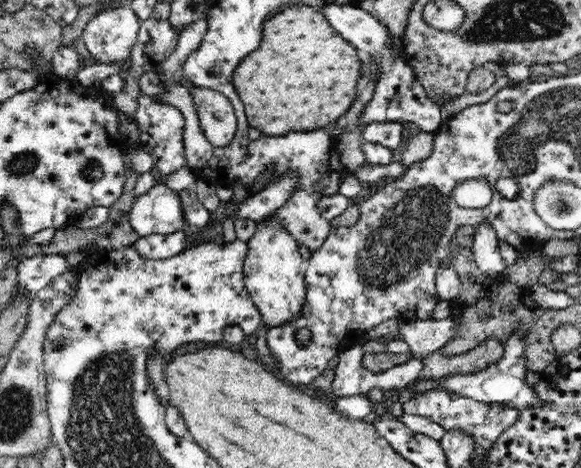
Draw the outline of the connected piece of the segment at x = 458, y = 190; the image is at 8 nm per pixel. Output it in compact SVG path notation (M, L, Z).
M484 177L464 179L453 189L452 199L461 208L484 208L490 204L495 192L493 184Z

